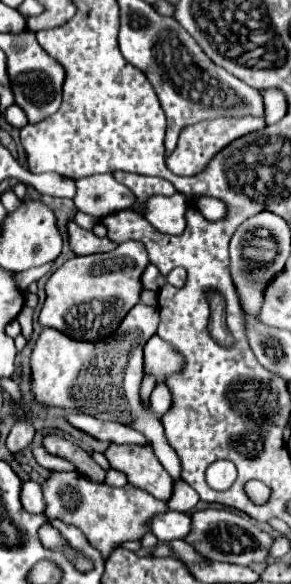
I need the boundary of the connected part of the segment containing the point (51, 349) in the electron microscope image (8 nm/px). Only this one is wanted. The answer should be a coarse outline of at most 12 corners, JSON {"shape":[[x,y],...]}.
{"shape":[[139,303],[99,343],[43,329],[31,357],[45,407],[135,427],[169,475],[179,457],[139,399],[159,311]]}

